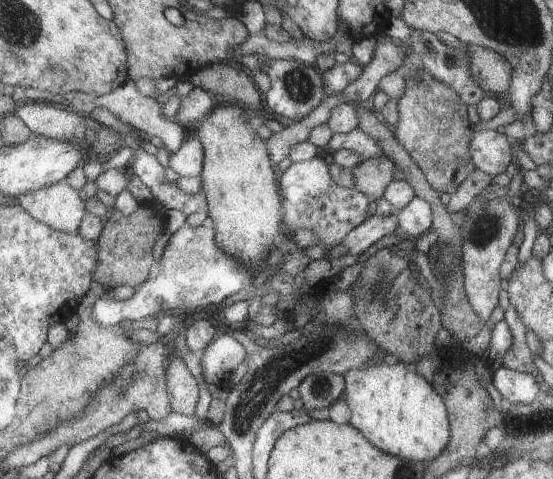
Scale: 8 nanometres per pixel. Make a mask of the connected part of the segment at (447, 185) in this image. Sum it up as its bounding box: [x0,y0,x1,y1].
[394,65,476,195]

